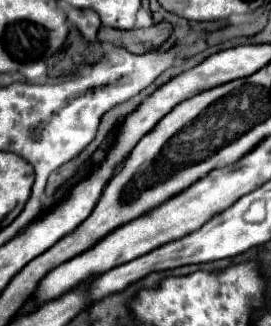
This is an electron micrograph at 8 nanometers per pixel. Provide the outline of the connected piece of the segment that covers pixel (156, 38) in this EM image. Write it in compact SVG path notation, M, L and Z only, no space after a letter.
M158 22L150 28L134 28L134 30L114 30L102 26L98 30L98 40L100 42L112 42L114 46L126 48L132 54L144 54L148 50L156 50L160 44L168 40L172 34L172 24L170 22Z

